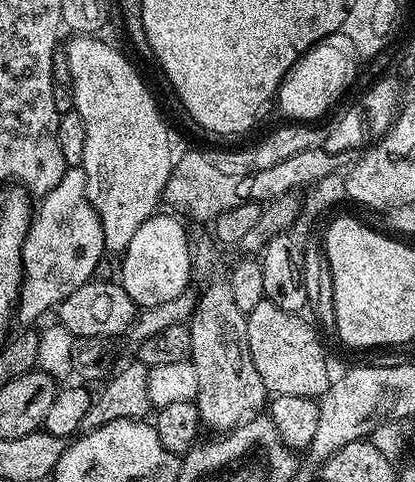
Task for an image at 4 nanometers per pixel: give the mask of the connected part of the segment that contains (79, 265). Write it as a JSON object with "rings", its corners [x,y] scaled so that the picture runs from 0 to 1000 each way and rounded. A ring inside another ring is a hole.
{"rings":[[[195,344],[161,346],[154,369],[113,402],[89,417],[72,452],[72,475],[53,512],[53,595],[43,600],[39,624],[39,664],[53,676],[72,676],[111,645],[137,641],[140,629],[173,602],[193,602],[212,583],[229,579],[236,546],[258,529],[251,477],[241,452],[207,409],[207,363]]]}

